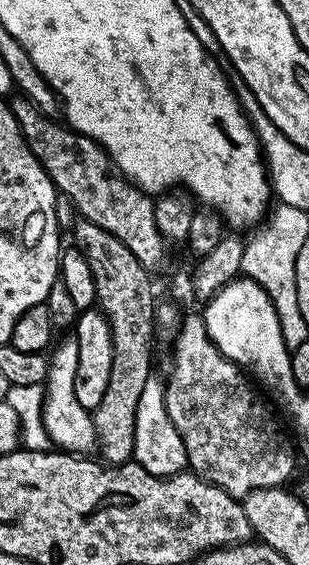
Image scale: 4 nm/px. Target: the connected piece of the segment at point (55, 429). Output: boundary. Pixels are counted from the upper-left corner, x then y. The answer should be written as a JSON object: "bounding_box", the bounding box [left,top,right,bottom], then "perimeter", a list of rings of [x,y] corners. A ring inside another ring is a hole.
{"bounding_box":[43,331,96,455],"perimeter":[[[67,331],[58,341],[50,350],[47,363],[46,397],[43,400],[45,431],[52,446],[68,453],[87,455],[96,448],[95,428],[91,422],[92,414],[85,407],[81,407],[81,403],[77,403],[77,395],[73,391],[73,383],[77,379],[77,335],[74,331]]]}

